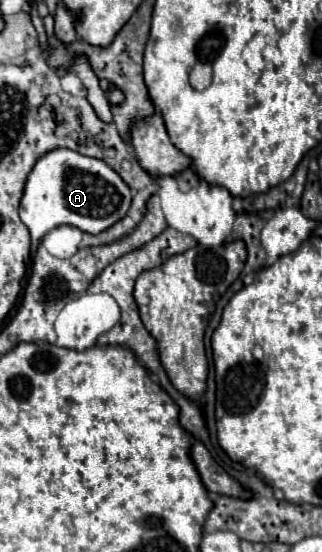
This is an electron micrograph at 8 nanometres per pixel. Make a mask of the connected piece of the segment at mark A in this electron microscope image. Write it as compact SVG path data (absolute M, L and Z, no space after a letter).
M52 149L34 163L26 177L20 219L30 229L32 249L36 249L42 237L58 225L72 225L94 235L108 229L126 215L130 201L130 187L104 161L84 157L72 149Z

